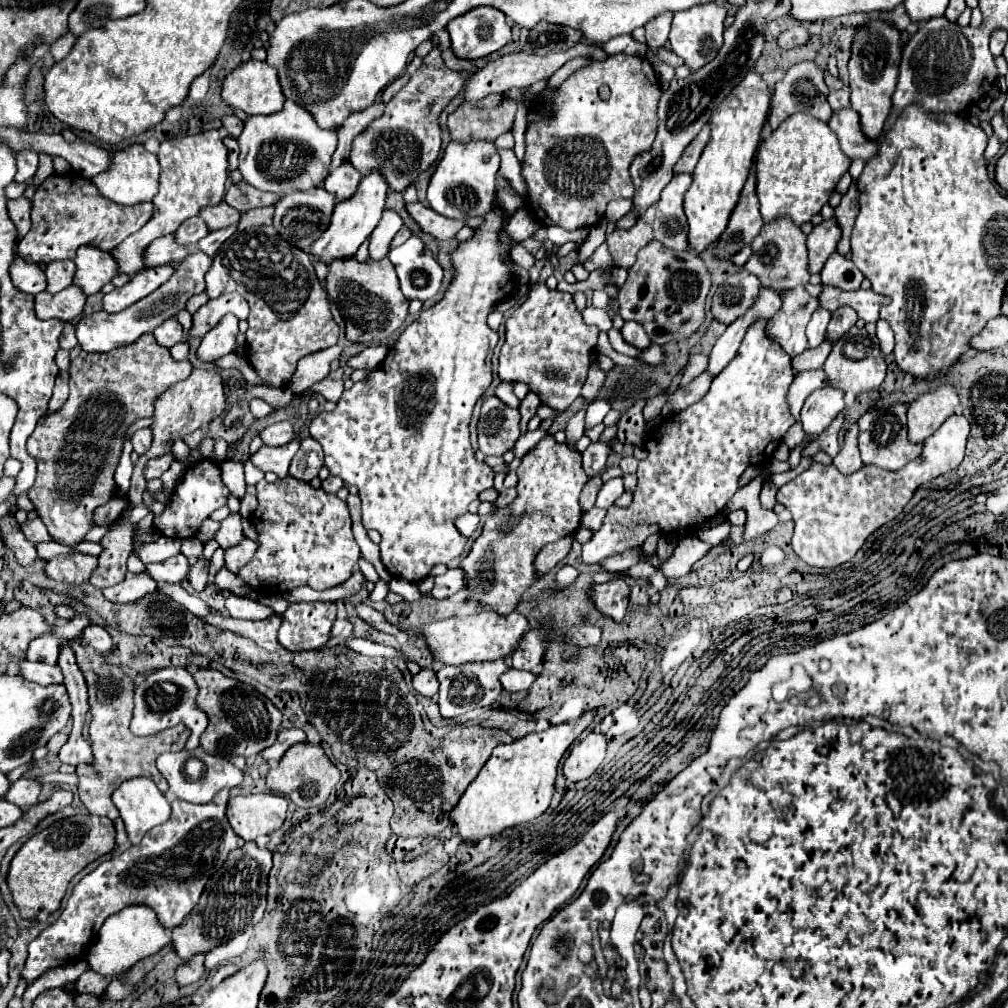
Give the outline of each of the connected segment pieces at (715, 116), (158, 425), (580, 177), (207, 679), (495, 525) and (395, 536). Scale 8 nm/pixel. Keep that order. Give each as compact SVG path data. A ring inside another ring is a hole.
M749 72L739 86L735 86L735 90L731 90L731 94L721 102L721 108L717 108L717 112L711 114L711 140L705 146L695 172L693 172L693 182L685 194L685 214L689 220L689 248L695 254L701 254L703 250L707 250L709 244L717 242L729 222L729 216L739 200L739 194L743 190L743 184L749 176L749 166L753 160L753 154L757 152L759 140L761 140L761 130L767 122L769 116L769 106L771 106L771 92L767 88L767 84L761 80L761 76L757 72Z
M195 368L191 372L191 376L183 382L177 382L177 386L171 386L169 390L165 390L159 400L155 402L155 414L153 414L153 444L151 448L137 458L137 462L133 464L133 476L131 476L131 488L127 494L127 502L129 508L141 504L141 494L145 490L145 474L143 474L143 464L147 464L147 460L161 456L165 452L171 450L173 440L179 436L183 438L185 434L191 434L193 430L209 424L213 418L221 416L225 410L225 390L223 390L223 382L219 372L209 372L209 370L199 370Z
M613 54L607 60L593 60L591 66L585 66L573 72L555 94L555 118L539 120L531 124L525 132L527 150L523 176L529 188L531 210L543 226L561 226L565 230L577 230L581 226L595 226L611 200L633 198L635 186L629 176L629 166L637 154L651 148L651 142L657 134L657 102L661 98L659 78L653 72L647 58ZM599 88L609 88L609 98L599 96Z
M197 670L193 674L199 694L197 704L209 716L209 726L201 736L205 752L215 756L257 756L261 750L271 746L281 726L281 712L255 688L239 680L227 678L217 670Z
M539 442L529 450L517 468L517 476L517 498L487 518L481 536L459 564L467 574L467 600L477 600L497 614L513 612L521 594L537 580L533 562L539 550L579 526L579 494L589 480L581 466L581 454L557 442Z
M495 198L493 210L483 216L483 224L451 254L453 280L445 296L423 310L419 318L399 334L379 368L343 392L333 412L319 412L309 426L311 436L323 446L329 472L359 488L363 526L381 534L379 548L385 568L391 576L401 576L409 582L423 580L435 564L447 564L463 552L467 540L459 534L453 520L467 514L467 506L479 492L493 486L495 472L485 462L479 462L471 448L469 422L475 402L491 384L491 354L499 338L497 332L489 328L487 316L499 302L513 296L517 288L517 278L505 262L517 242L501 242L505 226L507 216Z

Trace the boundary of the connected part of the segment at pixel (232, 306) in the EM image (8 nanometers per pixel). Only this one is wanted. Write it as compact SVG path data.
M235 292L221 294L219 298L209 300L193 316L191 336L205 336L229 312L233 312L239 320L247 320L247 316L249 316L249 304L247 304L247 300L241 294L235 294Z

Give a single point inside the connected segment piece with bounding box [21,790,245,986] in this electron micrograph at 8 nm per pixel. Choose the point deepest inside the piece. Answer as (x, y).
(165, 872)

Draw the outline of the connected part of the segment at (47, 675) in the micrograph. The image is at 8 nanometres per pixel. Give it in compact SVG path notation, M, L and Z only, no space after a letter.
M23 662L21 670L19 670L19 676L27 678L29 682L39 682L43 686L63 682L63 674L61 674L59 664L49 666L45 662Z

